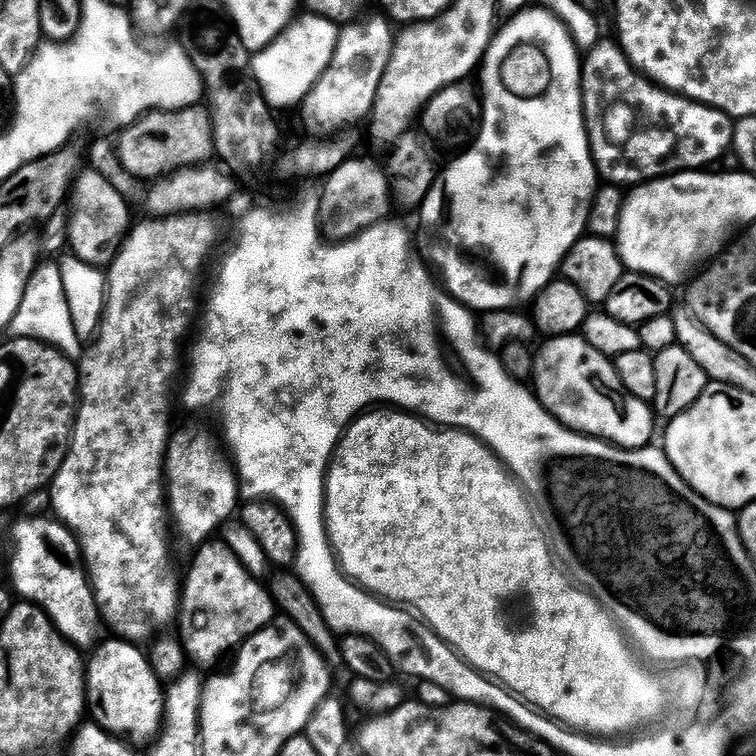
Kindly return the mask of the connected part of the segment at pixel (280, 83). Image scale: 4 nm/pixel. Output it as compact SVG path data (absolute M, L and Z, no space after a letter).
M301 15L274 43L251 57L254 80L260 91L264 93L265 101L294 99L296 80L315 82L332 64L338 37L337 25L324 16L305 15L304 17Z

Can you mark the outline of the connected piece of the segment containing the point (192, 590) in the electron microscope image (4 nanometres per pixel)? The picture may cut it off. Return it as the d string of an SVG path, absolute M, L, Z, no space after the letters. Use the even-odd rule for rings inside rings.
M212 538L195 549L196 557L182 580L178 625L179 639L188 659L195 664L212 664L277 619L278 609L267 587L248 573L236 557L237 549L223 539ZM232 648L232 649L231 649Z

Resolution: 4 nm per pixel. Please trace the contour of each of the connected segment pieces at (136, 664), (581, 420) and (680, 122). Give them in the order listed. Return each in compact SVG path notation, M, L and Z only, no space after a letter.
M123 638L111 639L105 639L95 649L96 657L90 660L86 668L86 708L90 713L91 723L103 728L110 736L147 745L155 741L162 731L165 689L154 674L149 657L145 653L143 656L136 649L139 647L135 643Z
M580 334L554 336L543 342L545 344L541 346L540 352L538 350L535 353L535 364L530 380L540 405L555 420L574 432L607 440L608 443L622 448L647 448L653 443L653 409L645 401L634 398L627 392L618 378L615 363L609 357L594 350L594 346L590 346L590 342L586 342Z
M601 38L592 48L587 49L582 60L580 89L584 95L584 123L588 126L588 142L597 173L612 184L635 186L647 184L658 176L673 172L704 170L724 151L734 144L734 120L725 112L700 104L687 96L679 95L661 87L649 79L629 60L623 47L615 39Z

